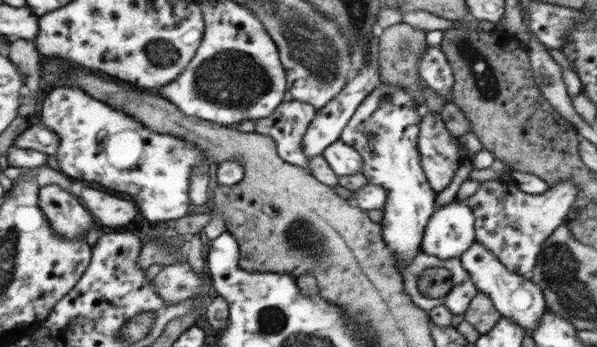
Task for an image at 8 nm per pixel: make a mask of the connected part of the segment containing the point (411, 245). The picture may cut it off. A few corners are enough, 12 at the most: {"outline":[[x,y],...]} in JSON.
{"outline":[[380,83],[341,139],[386,190],[382,239],[422,252],[437,193],[417,139],[426,108]]}

